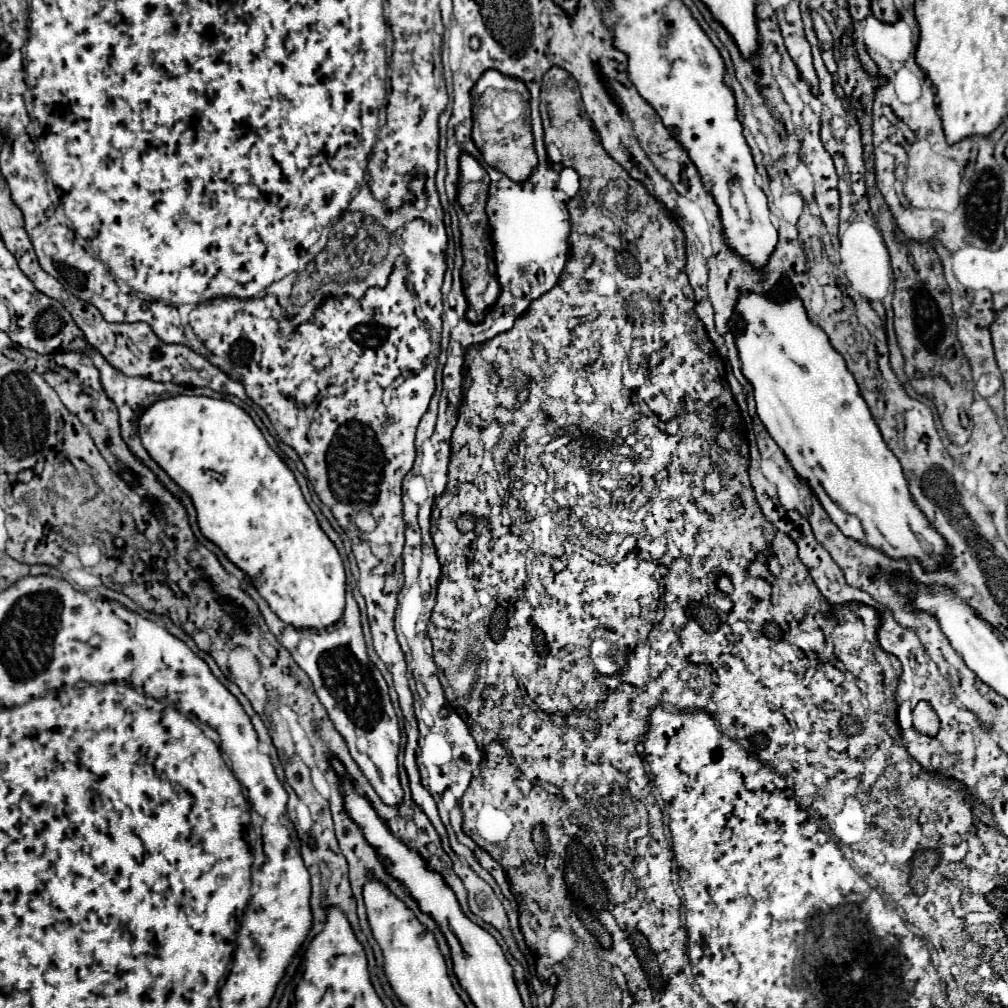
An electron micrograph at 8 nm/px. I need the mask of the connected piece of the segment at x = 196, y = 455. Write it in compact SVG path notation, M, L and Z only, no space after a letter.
M168 397L144 411L138 421L138 433L150 457L192 497L204 537L216 543L228 559L252 579L252 585L284 623L324 629L342 617L346 595L342 557L320 529L314 511L304 501L294 473L272 451L262 431L244 409L212 397Z

